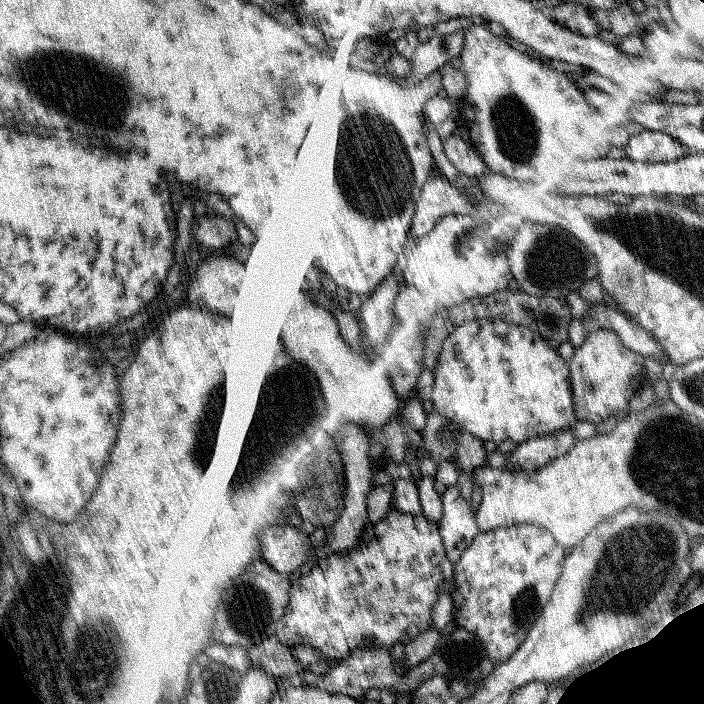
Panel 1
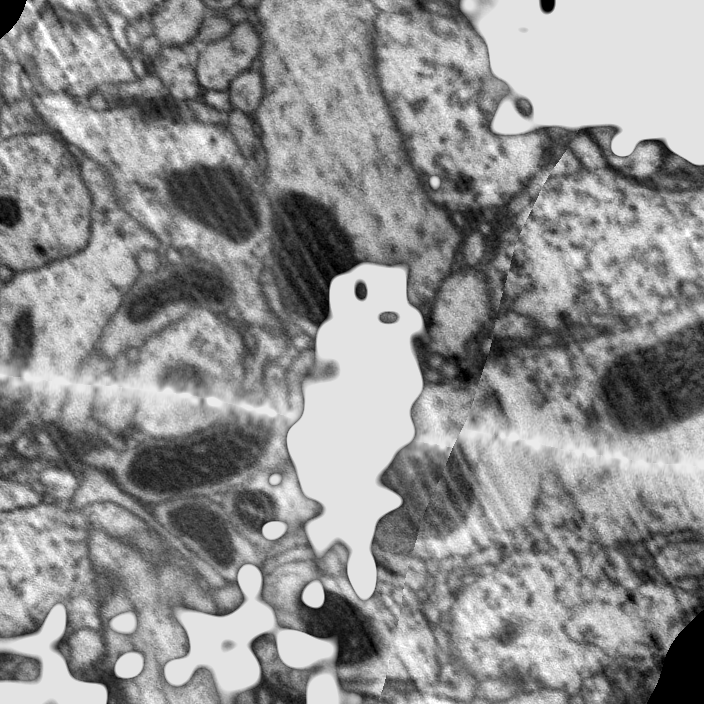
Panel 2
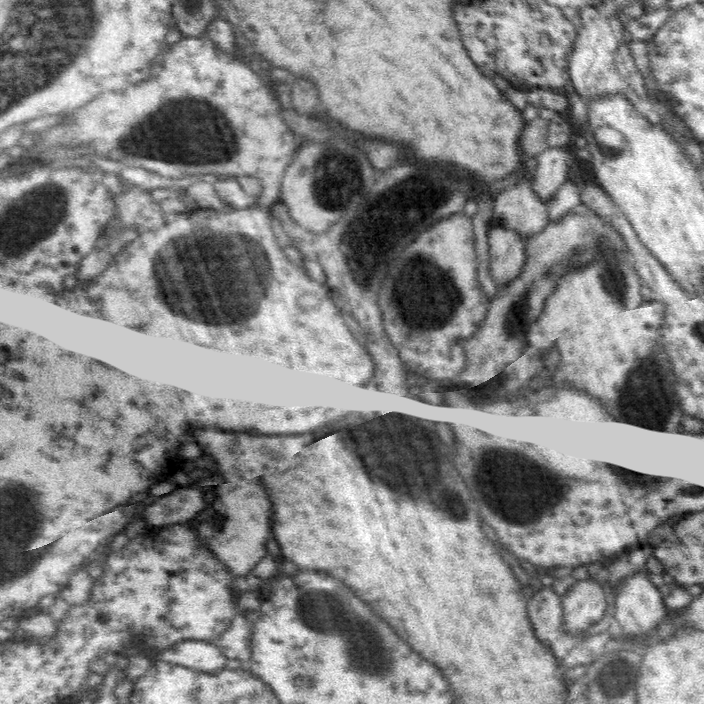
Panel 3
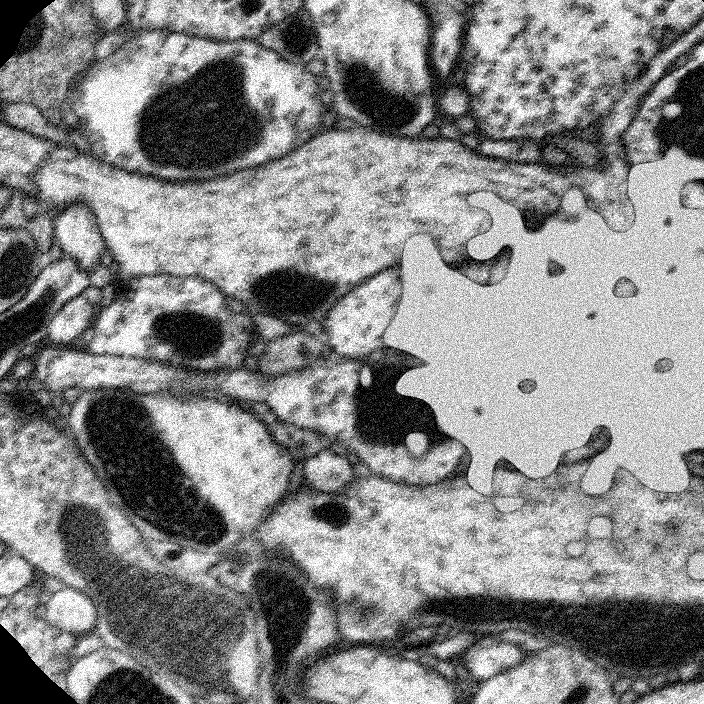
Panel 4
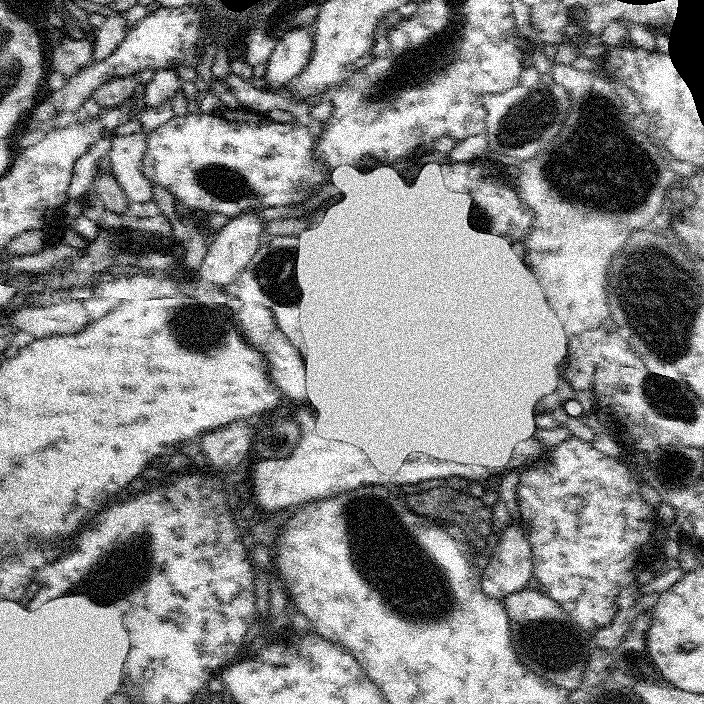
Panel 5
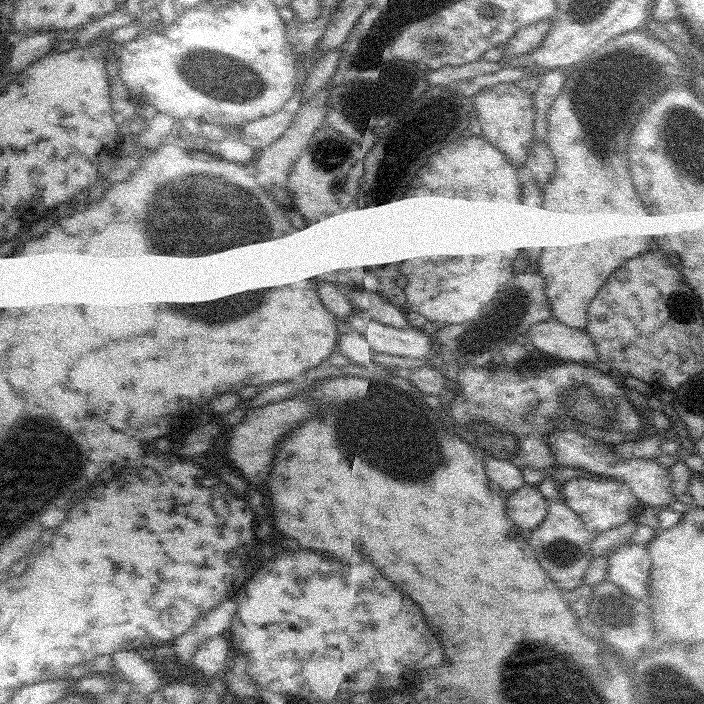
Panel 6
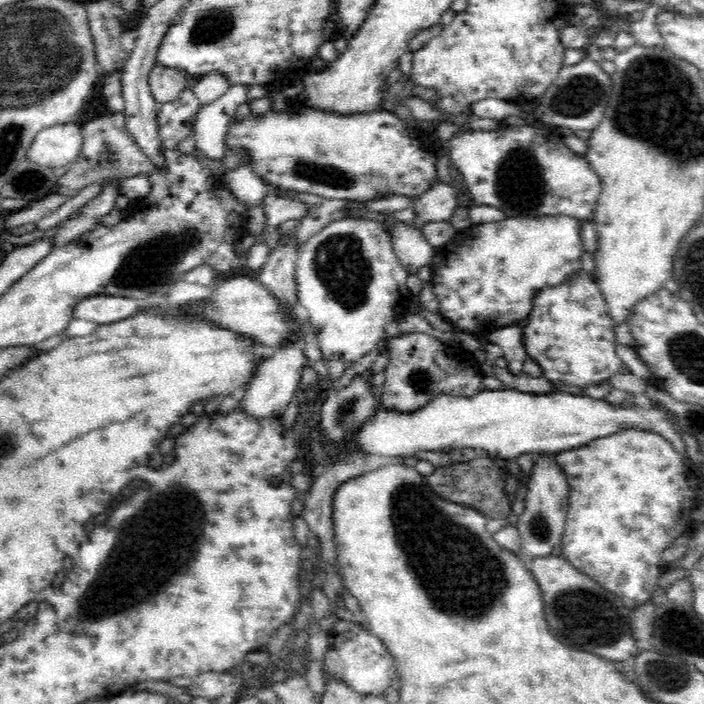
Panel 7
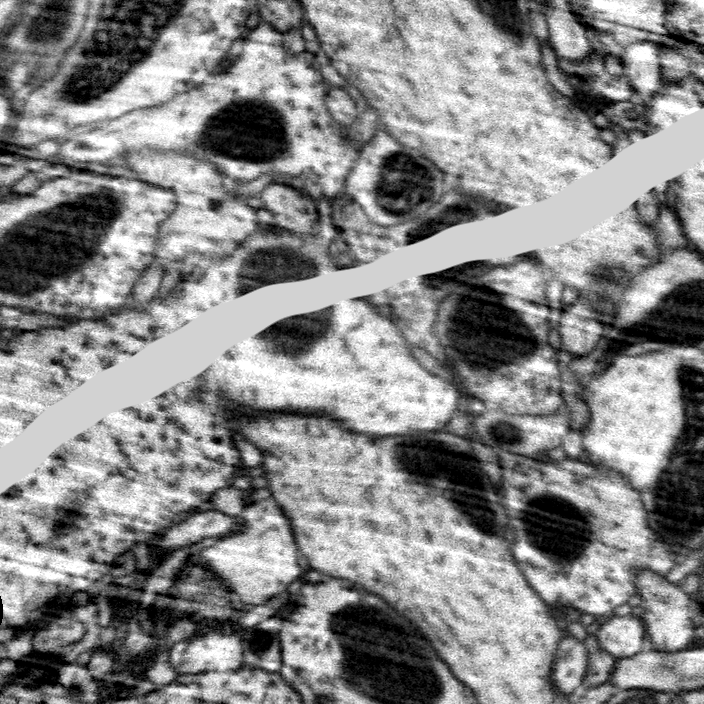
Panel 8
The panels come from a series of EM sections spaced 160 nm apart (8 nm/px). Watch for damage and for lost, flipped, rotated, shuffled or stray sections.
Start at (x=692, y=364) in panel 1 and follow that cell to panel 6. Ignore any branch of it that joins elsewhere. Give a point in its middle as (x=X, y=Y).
(x=610, y=0)

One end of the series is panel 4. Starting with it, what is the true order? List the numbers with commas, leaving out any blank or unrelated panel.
4, 8, 3, 2, 6, 1, 5, 7

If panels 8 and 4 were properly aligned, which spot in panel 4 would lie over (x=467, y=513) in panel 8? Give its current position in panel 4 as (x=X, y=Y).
(x=264, y=284)

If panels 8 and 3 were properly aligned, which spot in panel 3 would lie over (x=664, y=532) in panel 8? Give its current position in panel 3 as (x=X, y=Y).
(x=622, y=500)

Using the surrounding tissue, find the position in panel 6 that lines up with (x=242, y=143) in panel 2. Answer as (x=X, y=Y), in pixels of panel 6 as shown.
(x=506, y=482)

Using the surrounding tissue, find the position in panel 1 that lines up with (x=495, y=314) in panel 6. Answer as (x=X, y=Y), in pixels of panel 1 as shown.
(x=448, y=439)

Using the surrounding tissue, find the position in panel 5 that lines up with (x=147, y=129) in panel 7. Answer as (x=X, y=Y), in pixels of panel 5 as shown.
(x=93, y=140)

